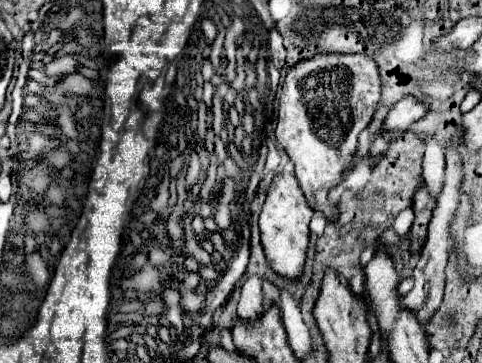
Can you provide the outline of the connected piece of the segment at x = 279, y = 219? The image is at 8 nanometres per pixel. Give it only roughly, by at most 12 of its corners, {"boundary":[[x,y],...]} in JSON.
{"boundary":[[276,175],[260,213],[266,259],[300,277],[312,209],[296,175]]}

